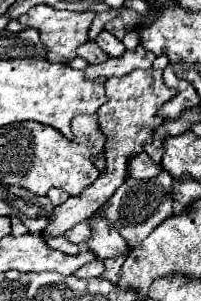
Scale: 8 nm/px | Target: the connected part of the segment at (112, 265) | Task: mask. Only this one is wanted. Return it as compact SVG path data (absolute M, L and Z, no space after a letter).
M123 252L123 254L117 256L117 258L109 258L109 260L105 260L105 272L103 272L103 278L105 278L105 280L111 280L113 284L119 280L121 264L125 262L127 254L129 254L129 252Z

